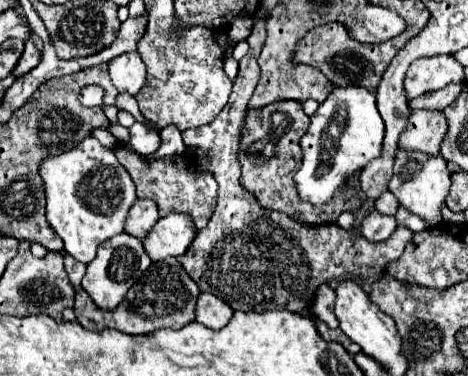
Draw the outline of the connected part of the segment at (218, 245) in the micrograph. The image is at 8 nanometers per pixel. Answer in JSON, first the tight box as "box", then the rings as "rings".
{"box":[177,19,413,317],"rings":[[[265,19],[255,21],[253,31],[247,37],[249,51],[239,61],[239,73],[225,109],[209,125],[187,129],[183,133],[183,141],[197,147],[197,161],[201,169],[209,169],[215,175],[219,191],[217,205],[207,227],[195,235],[185,255],[177,257],[177,261],[201,291],[221,297],[235,311],[287,309],[303,317],[313,317],[309,307],[319,285],[329,283],[331,279],[357,275],[357,271],[363,267],[377,275],[383,273],[387,263],[401,257],[407,241],[413,237],[413,231],[407,227],[397,227],[387,241],[371,243],[359,231],[345,231],[337,225],[305,227],[285,217],[283,213],[263,211],[255,197],[241,189],[237,137],[241,135],[241,121],[245,119],[247,103],[257,85],[257,57],[263,41]]]}

